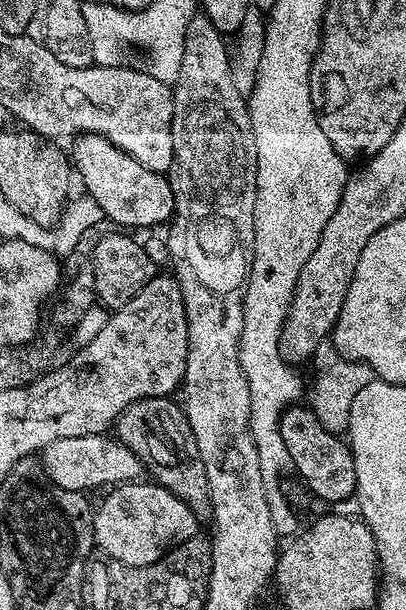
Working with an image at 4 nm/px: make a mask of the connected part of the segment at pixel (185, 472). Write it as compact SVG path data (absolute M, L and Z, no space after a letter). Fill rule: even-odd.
M173 398L142 399L134 403L119 417L116 424L116 438L123 443L142 462L147 472L154 474L153 482L170 490L195 514L199 521L211 518L210 489L208 473L200 457L200 445L192 433L185 410L174 404Z

